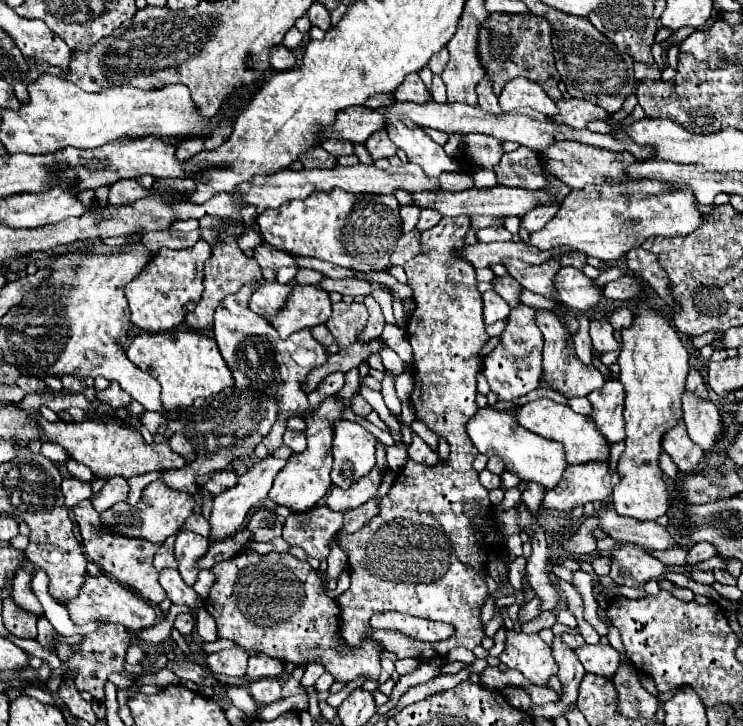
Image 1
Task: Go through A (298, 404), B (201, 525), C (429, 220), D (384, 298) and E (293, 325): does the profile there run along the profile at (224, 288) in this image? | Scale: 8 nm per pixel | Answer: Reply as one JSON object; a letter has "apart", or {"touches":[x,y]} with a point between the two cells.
{"A":{"touches":[228,295]},"B":"apart","C":"apart","D":"apart","E":"apart"}

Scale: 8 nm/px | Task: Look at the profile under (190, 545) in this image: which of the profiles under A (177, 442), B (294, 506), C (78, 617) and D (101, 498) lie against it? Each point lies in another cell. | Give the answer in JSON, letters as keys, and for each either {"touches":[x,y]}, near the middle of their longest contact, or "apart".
{"A":"apart","B":"apart","C":"apart","D":"apart"}

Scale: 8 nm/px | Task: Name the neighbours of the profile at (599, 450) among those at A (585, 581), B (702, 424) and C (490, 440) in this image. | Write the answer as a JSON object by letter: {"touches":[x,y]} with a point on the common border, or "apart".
{"A":"apart","B":"apart","C":{"touches":[541,436]}}

